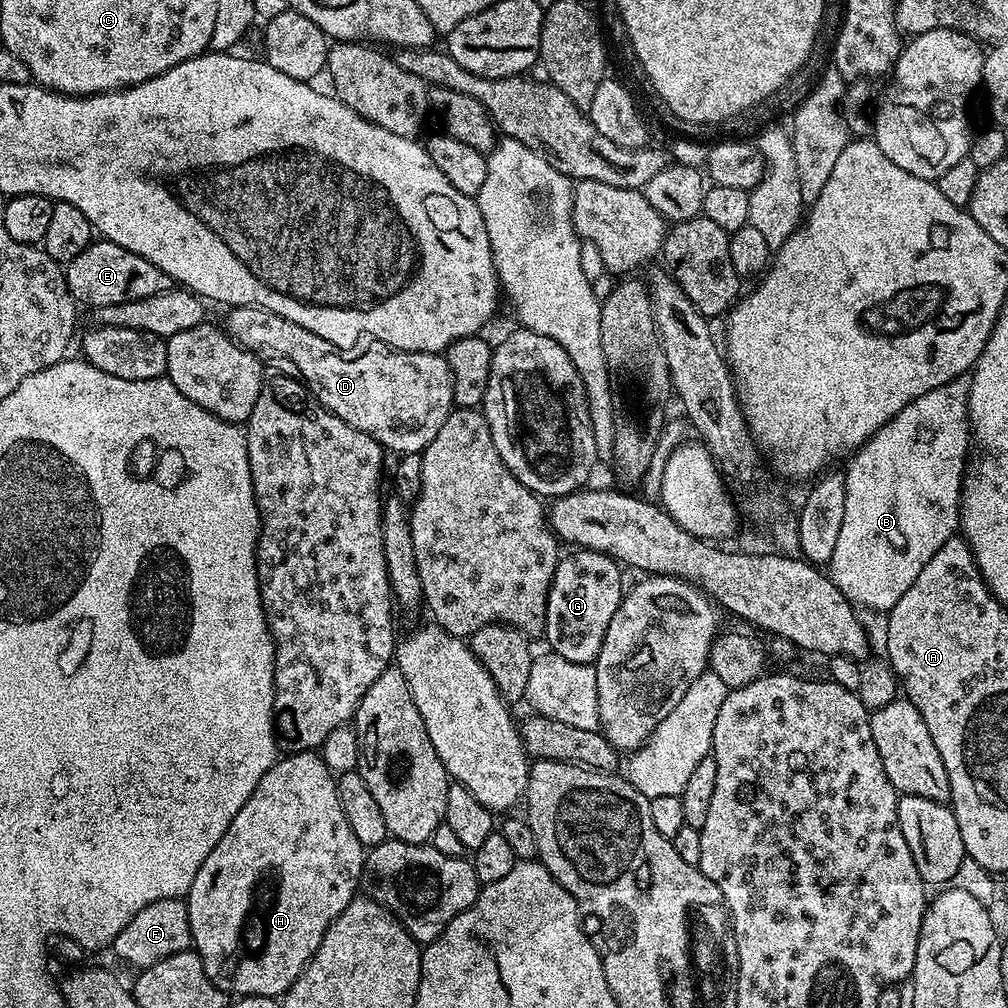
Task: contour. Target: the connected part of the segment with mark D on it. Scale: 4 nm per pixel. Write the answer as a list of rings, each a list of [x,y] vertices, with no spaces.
[[[253,304],[229,307],[228,317],[222,321],[222,327],[229,338],[246,350],[253,352],[261,362],[279,370],[283,375],[298,378],[300,383],[316,397],[316,400],[328,412],[342,418],[350,426],[370,434],[380,447],[389,453],[423,453],[424,448],[442,430],[442,422],[454,410],[454,390],[452,375],[447,359],[438,352],[397,352],[396,349],[372,342],[369,348],[335,348],[326,338],[302,330],[294,322],[282,318],[265,308]]]

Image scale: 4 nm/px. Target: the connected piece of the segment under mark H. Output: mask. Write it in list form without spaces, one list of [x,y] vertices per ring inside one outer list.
[[[293,751],[292,756],[281,755],[276,763],[262,774],[258,786],[254,786],[254,794],[246,798],[246,806],[234,814],[234,822],[218,838],[218,846],[210,850],[210,858],[202,862],[202,870],[198,870],[198,878],[190,886],[186,903],[190,914],[190,934],[194,950],[202,958],[202,966],[206,970],[206,978],[218,986],[218,990],[231,994],[236,998],[245,996],[271,996],[273,998],[283,997],[289,986],[302,974],[302,970],[310,962],[310,958],[318,950],[326,930],[346,910],[346,906],[357,895],[362,884],[364,875],[364,857],[366,849],[360,845],[358,838],[354,838],[354,830],[350,830],[350,822],[346,822],[346,814],[342,814],[342,806],[338,802],[338,790],[336,789],[336,776],[328,769],[323,756],[319,751],[311,752]]]

